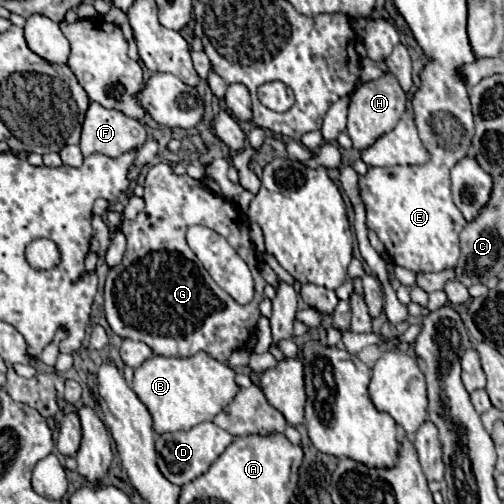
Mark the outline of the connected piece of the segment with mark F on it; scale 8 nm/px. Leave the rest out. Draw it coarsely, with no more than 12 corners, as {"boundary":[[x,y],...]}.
{"boundary":[[90,104],[84,156],[118,158],[140,148],[146,130],[118,110]]}

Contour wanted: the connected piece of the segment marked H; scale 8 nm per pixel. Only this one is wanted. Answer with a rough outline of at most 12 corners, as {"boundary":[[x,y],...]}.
{"boundary":[[394,74],[358,86],[348,136],[362,152],[390,132],[408,98]]}

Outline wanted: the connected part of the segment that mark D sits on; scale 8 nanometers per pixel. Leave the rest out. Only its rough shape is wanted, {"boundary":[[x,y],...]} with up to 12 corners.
{"boundary":[[214,422],[160,434],[162,474],[184,486],[232,436]]}

